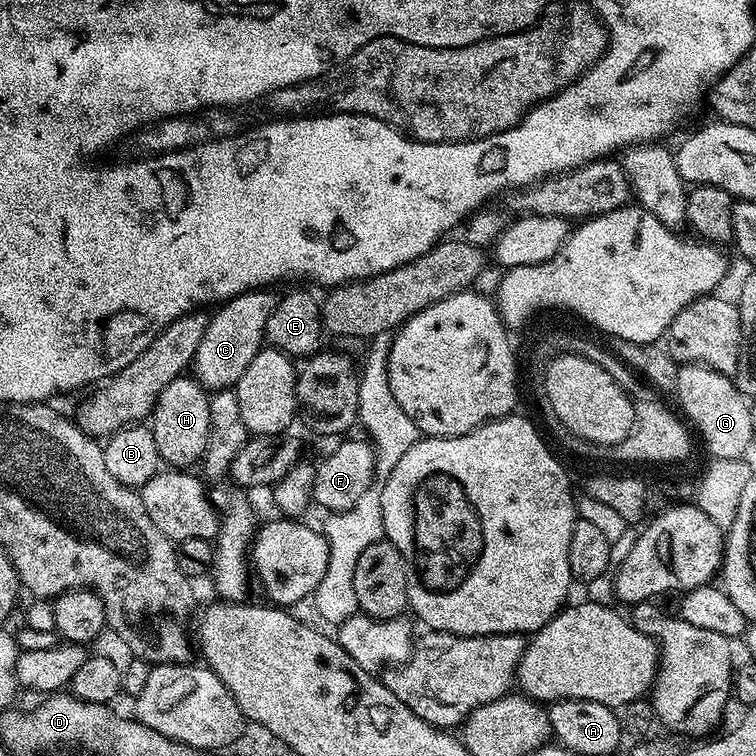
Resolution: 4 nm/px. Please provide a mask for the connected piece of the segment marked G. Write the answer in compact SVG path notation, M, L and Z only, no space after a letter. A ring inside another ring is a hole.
M685 363L678 374L674 396L675 399L684 400L684 408L689 416L687 419L694 428L696 423L696 428L713 457L745 455L744 451L754 436L754 430L750 426L750 404L736 387L731 375L708 368L705 364Z

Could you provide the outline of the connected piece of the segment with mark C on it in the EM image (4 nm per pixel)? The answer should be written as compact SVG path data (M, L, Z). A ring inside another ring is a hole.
M271 287L256 288L252 292L238 294L232 300L223 301L209 317L206 330L202 334L202 342L198 342L198 350L190 365L191 375L206 390L232 388L246 374L246 366L254 362L254 358L265 347L264 331L266 318L279 302L281 293Z

